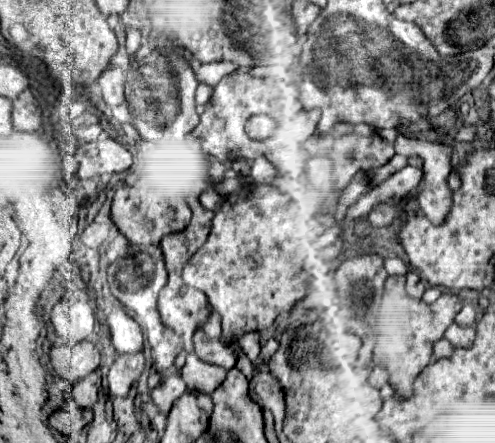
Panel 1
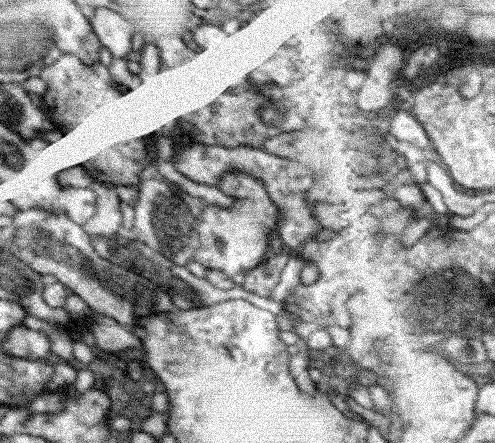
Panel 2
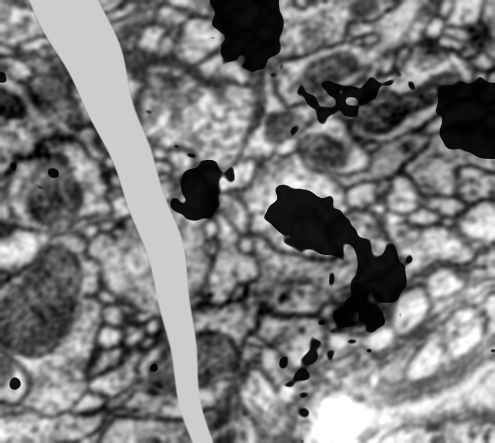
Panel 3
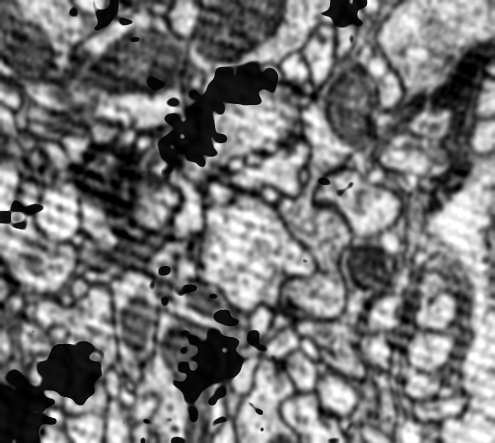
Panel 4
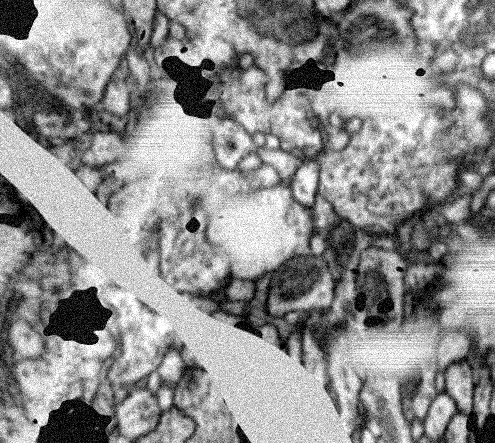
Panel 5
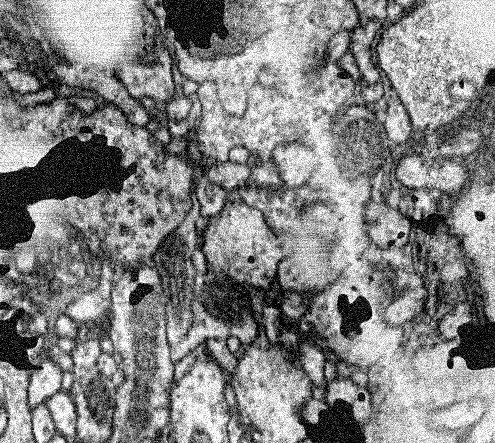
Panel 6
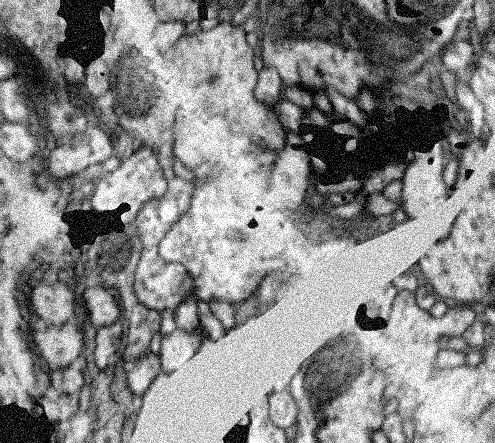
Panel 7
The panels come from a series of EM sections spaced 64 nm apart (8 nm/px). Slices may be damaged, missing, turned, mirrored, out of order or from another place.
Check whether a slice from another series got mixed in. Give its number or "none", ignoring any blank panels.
none

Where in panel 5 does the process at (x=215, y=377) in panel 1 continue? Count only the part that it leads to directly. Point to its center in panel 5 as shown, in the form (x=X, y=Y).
(x=164, y=397)

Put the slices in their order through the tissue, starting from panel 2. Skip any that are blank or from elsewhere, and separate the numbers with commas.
2, 6, 5, 3, 4, 7, 1

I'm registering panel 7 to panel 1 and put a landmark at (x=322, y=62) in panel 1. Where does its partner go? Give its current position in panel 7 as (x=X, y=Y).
(x=276, y=18)

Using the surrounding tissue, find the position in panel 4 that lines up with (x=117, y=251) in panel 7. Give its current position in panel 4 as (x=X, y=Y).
(x=362, y=264)

